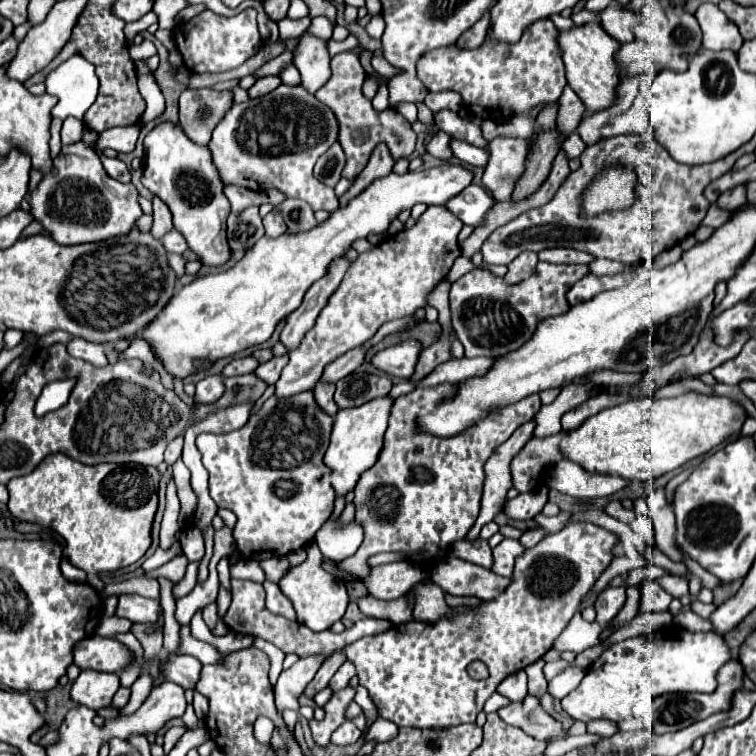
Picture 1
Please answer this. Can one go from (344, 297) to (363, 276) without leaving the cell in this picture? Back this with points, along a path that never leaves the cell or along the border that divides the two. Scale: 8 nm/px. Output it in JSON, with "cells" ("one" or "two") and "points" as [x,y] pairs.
{"cells":"one","points":[[349,282]]}

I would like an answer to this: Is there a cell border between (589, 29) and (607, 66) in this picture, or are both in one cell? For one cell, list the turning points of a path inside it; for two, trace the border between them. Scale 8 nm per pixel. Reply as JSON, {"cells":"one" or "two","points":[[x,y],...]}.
{"cells":"one","points":[[602,48]]}

